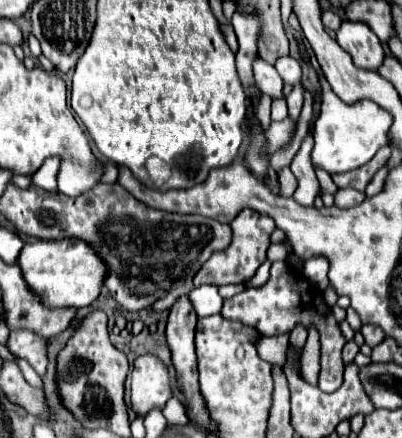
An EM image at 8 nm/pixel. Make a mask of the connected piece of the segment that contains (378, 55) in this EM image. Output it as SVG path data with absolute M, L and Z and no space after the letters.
M345 21L337 31L337 43L353 57L353 63L359 69L377 71L385 59L383 45L367 23Z

